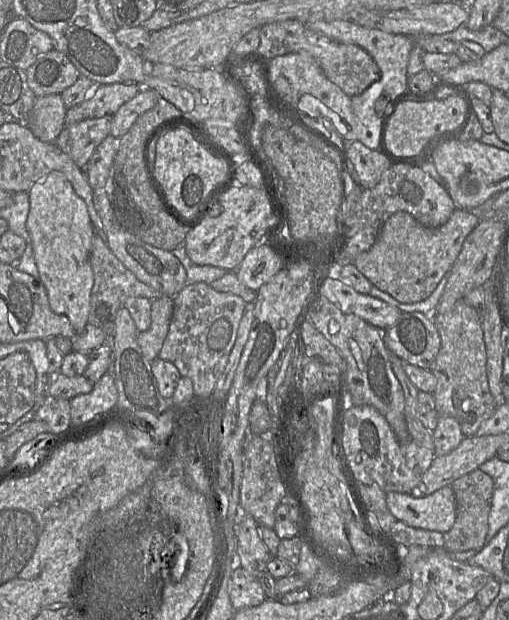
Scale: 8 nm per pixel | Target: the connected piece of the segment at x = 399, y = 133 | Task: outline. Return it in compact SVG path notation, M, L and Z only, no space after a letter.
M448 89L443 91L443 95L447 97L428 101L407 100L396 107L385 131L385 145L392 154L422 157L431 142L454 132L462 125L465 119L464 100Z

